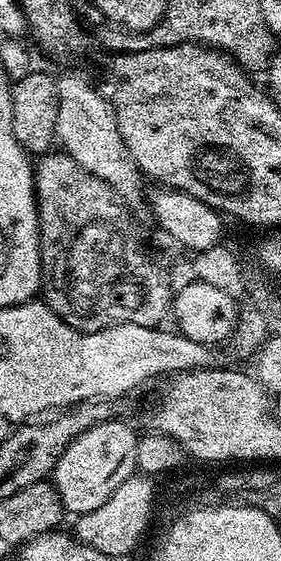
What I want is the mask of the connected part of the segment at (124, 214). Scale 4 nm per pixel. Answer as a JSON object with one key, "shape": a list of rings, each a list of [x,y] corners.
{"shape":[[[47,152],[41,155],[37,159],[36,169],[33,171],[34,202],[38,206],[38,244],[40,246],[40,260],[42,261],[41,297],[53,314],[60,316],[60,320],[67,322],[74,330],[83,330],[85,334],[91,334],[121,322],[142,325],[142,286],[146,284],[146,290],[148,290],[148,270],[152,268],[152,264],[148,268],[144,268],[146,266],[144,255],[147,254],[147,251],[138,243],[138,234],[134,231],[133,224],[130,223],[131,211],[114,197],[114,193],[110,191],[110,187],[106,183],[80,169],[76,164],[76,160],[72,160],[64,152],[54,153]]]}

